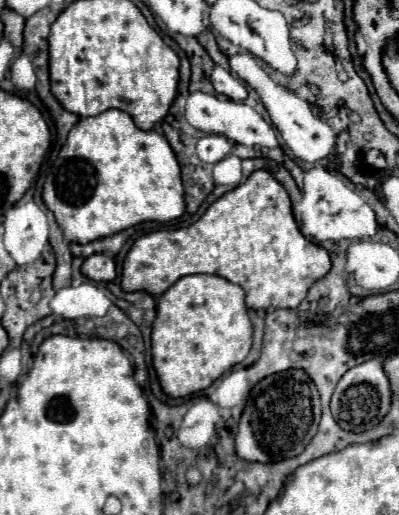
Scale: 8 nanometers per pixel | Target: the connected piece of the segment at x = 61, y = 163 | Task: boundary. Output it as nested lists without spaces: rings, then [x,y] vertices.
[[[114,108],[98,116],[78,120],[78,124],[70,130],[68,140],[62,146],[58,158],[52,164],[52,170],[44,182],[42,198],[48,210],[56,216],[64,238],[68,242],[78,244],[88,244],[98,238],[112,236],[148,220],[170,222],[174,218],[180,218],[186,210],[180,166],[168,140],[164,140],[164,136],[156,130],[140,130],[132,122],[130,114]]]

